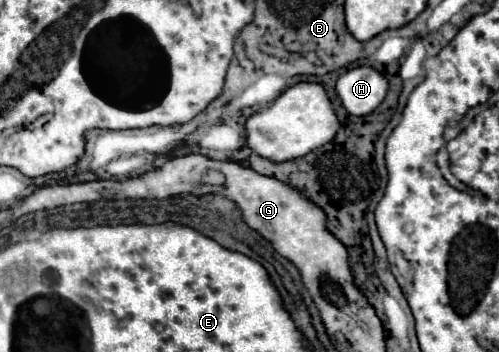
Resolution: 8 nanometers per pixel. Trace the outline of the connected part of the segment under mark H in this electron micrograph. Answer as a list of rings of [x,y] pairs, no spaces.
[[[354,67],[336,81],[336,93],[342,107],[358,117],[372,113],[384,101],[386,91],[386,77],[372,67]]]

